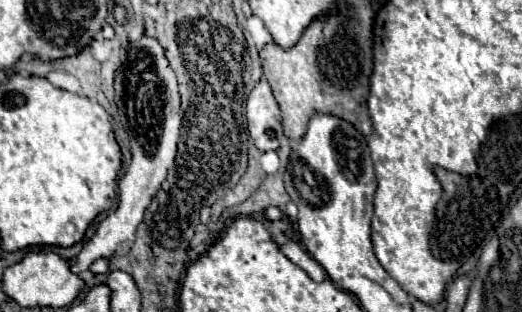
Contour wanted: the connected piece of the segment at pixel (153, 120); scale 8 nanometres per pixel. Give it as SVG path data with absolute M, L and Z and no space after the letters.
M141 37L125 55L123 65L115 75L115 99L119 107L121 123L129 133L131 143L131 163L125 175L119 181L119 205L109 211L95 229L95 235L85 241L79 255L71 261L73 273L83 273L89 265L101 257L113 257L117 247L125 241L135 239L135 229L143 219L145 207L151 203L153 195L159 191L163 179L167 177L167 169L175 161L177 141L181 129L181 101L177 79L171 75L169 63L163 55L163 47L151 39Z

